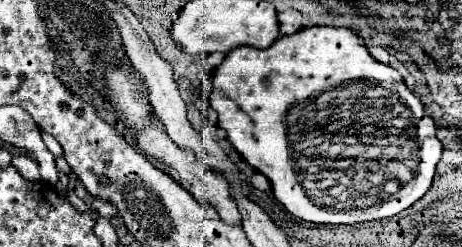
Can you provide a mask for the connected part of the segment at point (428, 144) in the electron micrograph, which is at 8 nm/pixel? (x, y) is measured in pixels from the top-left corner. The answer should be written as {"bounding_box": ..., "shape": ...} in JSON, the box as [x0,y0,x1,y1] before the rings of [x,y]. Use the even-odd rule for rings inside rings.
{"bounding_box":[210,26,444,224],"shape":[[[310,26],[296,34],[280,36],[266,50],[234,48],[214,70],[210,106],[218,112],[218,124],[226,130],[238,154],[270,180],[276,200],[306,222],[358,224],[390,218],[406,210],[430,190],[444,152],[442,142],[436,138],[434,120],[424,112],[420,98],[404,84],[400,72],[374,60],[360,36],[348,28]],[[372,148],[376,148],[376,156],[368,156]],[[356,160],[364,160],[364,168],[372,168],[372,160],[376,160],[376,168],[384,168],[392,176],[372,176],[372,184],[380,184],[380,188],[356,190],[356,200],[352,200],[352,192],[346,192],[352,186],[340,186],[338,172],[356,168]],[[384,184],[396,184],[396,188],[384,192]]]}

